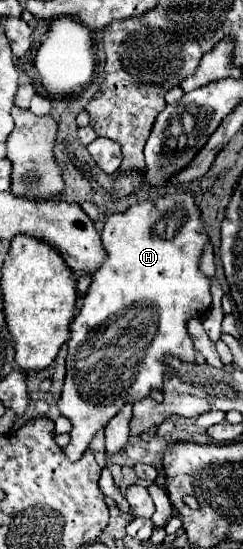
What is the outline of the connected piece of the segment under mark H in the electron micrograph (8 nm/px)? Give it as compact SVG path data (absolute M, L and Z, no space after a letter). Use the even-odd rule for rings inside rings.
M172 193L156 203L144 201L132 205L126 213L106 217L102 243L108 257L94 273L84 305L70 325L66 377L62 395L56 403L58 411L72 423L72 441L64 447L70 461L76 461L84 453L96 431L104 429L126 403L134 405L150 397L152 391L164 389L168 357L178 357L190 365L194 363L196 351L186 331L186 321L188 317L206 315L212 305L212 281L200 271L200 257L208 241L210 239L200 221L200 211L194 207L190 193Z

